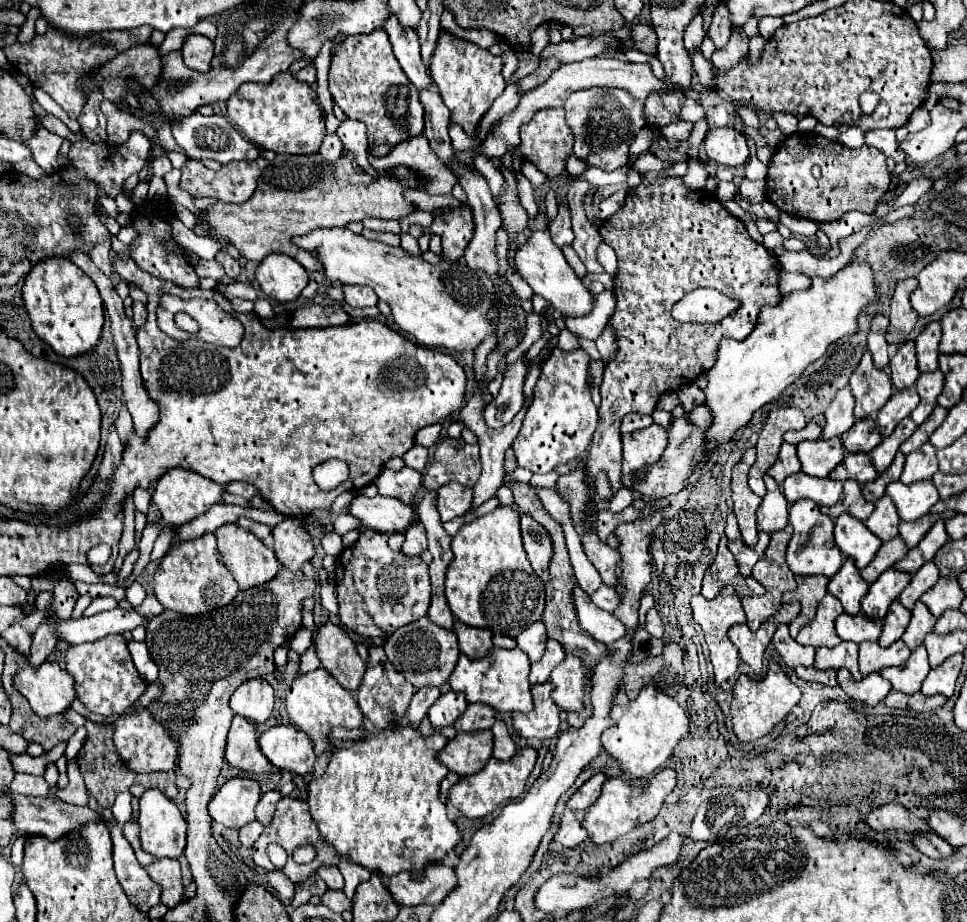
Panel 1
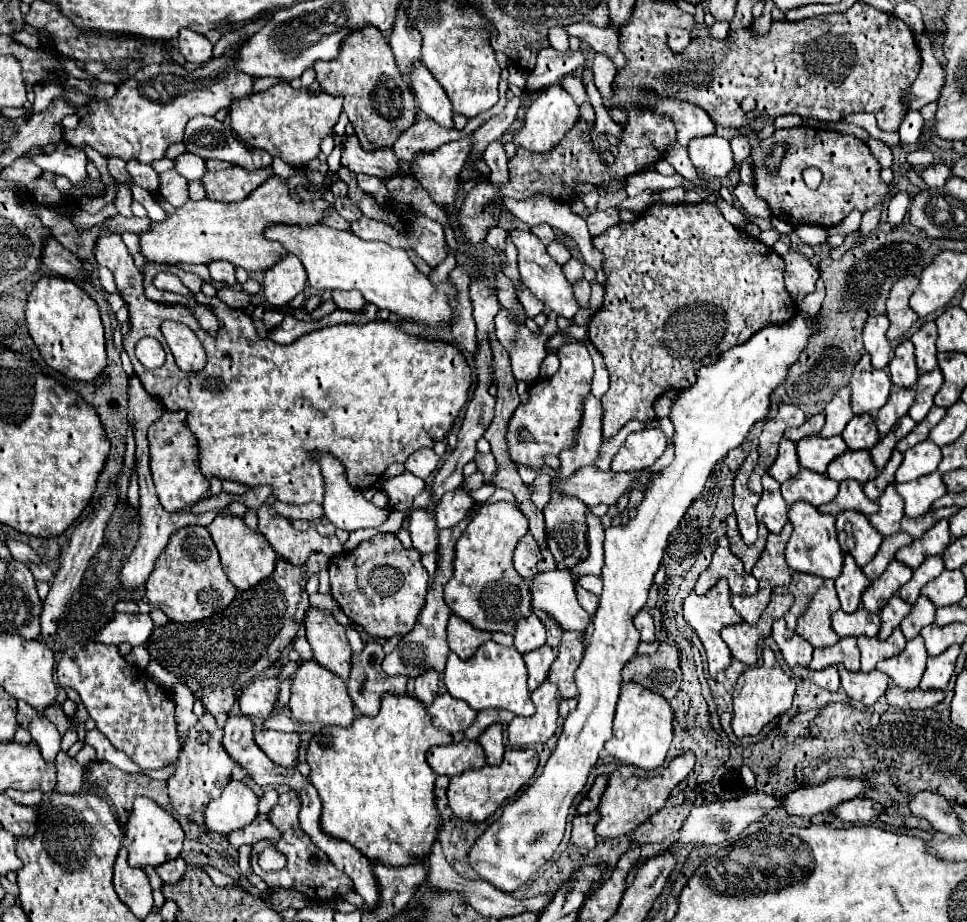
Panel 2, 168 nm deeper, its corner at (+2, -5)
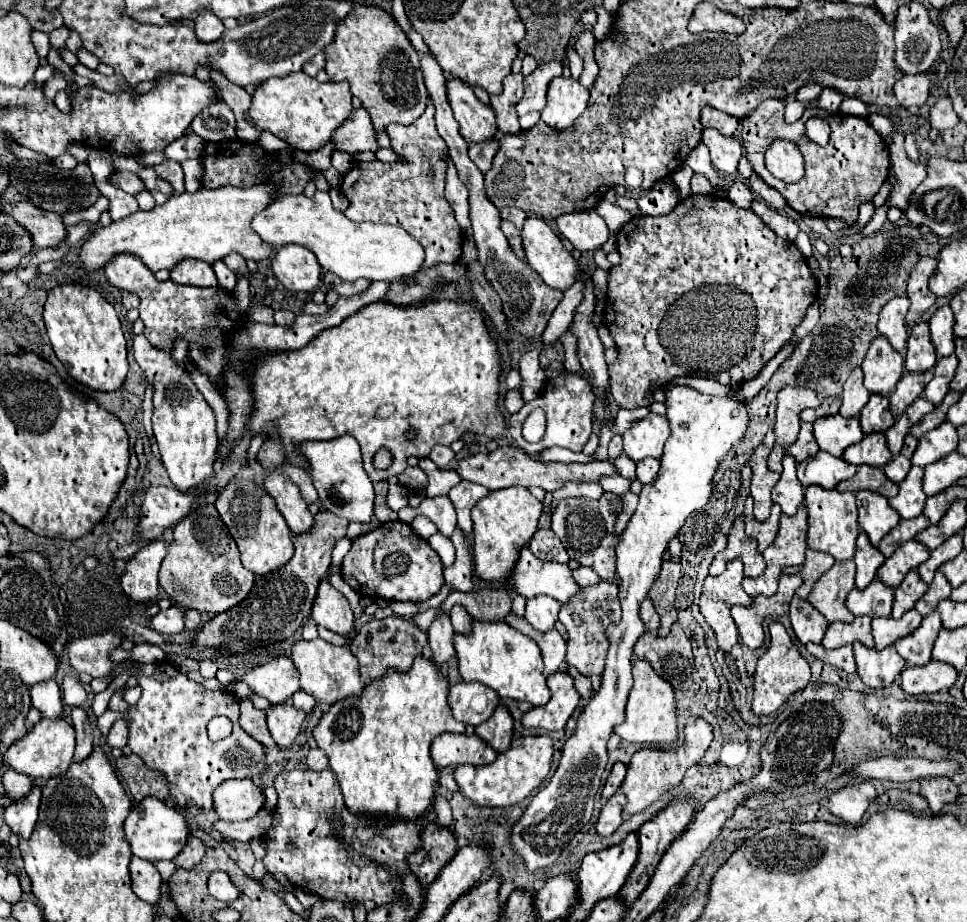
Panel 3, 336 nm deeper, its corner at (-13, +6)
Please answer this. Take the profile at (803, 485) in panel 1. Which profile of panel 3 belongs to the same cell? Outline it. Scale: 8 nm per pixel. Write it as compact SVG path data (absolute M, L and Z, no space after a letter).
M818 452L816 456L798 464L798 480L802 486L822 486L826 490L836 488L838 482L848 480L856 474L856 466L828 452Z

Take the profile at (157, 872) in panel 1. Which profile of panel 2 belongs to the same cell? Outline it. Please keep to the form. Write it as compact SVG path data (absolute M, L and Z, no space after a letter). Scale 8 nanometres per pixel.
M177 857L177 859L169 861L169 863L163 863L159 867L155 867L155 871L163 879L163 883L169 883L169 885L177 883L185 875L185 869L187 869L187 865L185 865L185 861L181 857Z

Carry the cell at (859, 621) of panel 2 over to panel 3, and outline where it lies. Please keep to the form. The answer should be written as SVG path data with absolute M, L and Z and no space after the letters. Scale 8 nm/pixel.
M872 580L864 590L854 588L848 594L846 606L854 616L870 618L888 618L892 612L894 590L884 586L880 580Z

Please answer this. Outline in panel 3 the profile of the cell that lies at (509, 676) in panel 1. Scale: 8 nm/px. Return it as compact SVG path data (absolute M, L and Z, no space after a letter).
M474 622L472 634L454 636L460 676L466 682L480 682L492 688L500 698L526 700L532 706L542 706L550 700L550 690L542 674L542 656L534 640L514 630L506 622Z

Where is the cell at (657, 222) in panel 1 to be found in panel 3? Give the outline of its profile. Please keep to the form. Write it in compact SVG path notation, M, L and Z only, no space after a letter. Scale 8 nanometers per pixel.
M692 194L684 200L680 200L678 206L666 216L656 216L656 218L654 216L636 216L618 230L616 242L618 242L618 252L622 256L622 262L618 266L610 268L608 298L606 298L606 306L602 312L602 322L610 330L612 338L616 340L616 348L618 348L618 360L614 364L610 364L610 368L608 368L610 370L610 394L614 396L616 404L626 410L650 406L654 402L654 390L668 384L674 376L686 376L686 374L710 376L722 384L756 378L758 372L764 368L764 364L792 338L794 326L798 326L804 320L808 306L816 300L816 294L818 294L818 280L812 274L812 270L808 268L806 258L802 256L802 252L796 248L794 242L788 242L788 240L776 236L770 228L766 228L766 224L754 212L738 208L730 200L720 198L716 194L710 194L710 196Z

